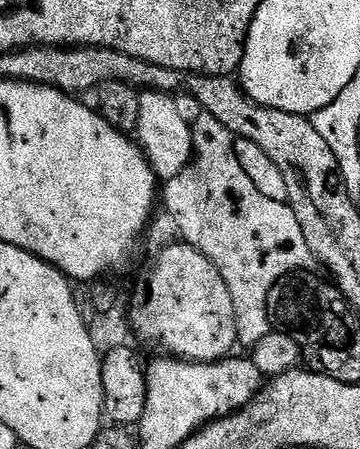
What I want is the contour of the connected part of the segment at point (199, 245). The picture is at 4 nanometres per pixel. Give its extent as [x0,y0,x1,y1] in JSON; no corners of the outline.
[162,114,314,349]

